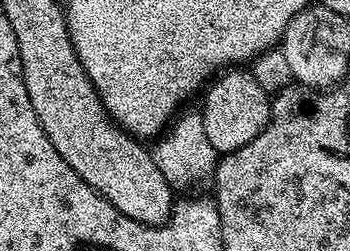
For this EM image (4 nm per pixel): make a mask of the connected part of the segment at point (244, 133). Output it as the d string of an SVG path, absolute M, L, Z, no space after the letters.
M228 68L222 71L206 87L206 94L207 99L201 107L205 136L209 136L209 144L213 144L213 148L221 156L233 154L237 148L249 144L249 140L257 137L269 124L271 98L246 69Z

